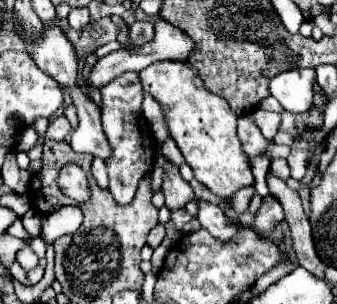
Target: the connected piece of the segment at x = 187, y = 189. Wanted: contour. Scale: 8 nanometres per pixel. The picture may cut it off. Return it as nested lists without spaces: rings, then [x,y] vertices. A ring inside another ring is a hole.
[[[157,155],[155,165],[163,167],[163,193],[165,193],[165,205],[171,211],[179,211],[185,209],[185,205],[189,201],[195,199],[193,189],[187,181],[181,179],[179,175],[179,167],[175,167],[173,163],[169,163],[163,155]]]

